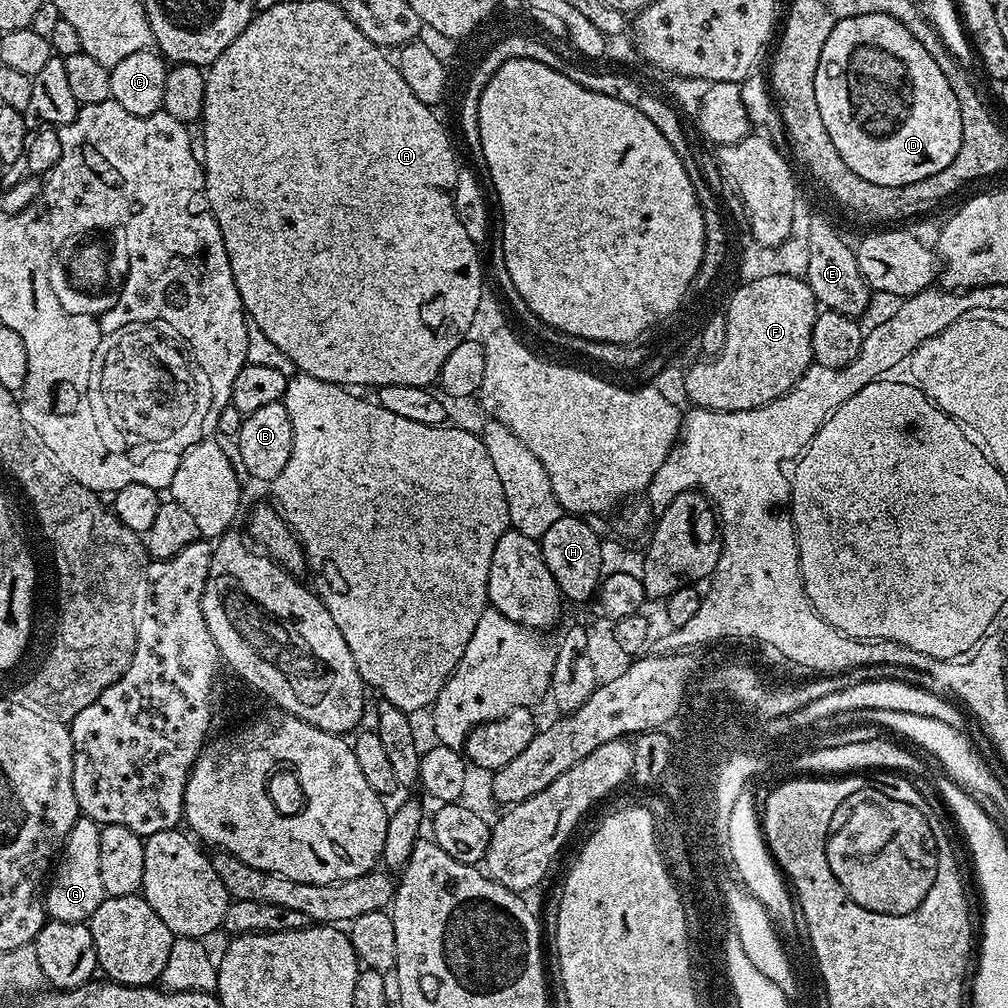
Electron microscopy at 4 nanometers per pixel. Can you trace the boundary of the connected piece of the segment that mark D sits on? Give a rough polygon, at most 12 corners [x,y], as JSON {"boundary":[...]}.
{"boundary":[[886,13],[838,21],[814,94],[877,186],[954,162],[945,65]]}

